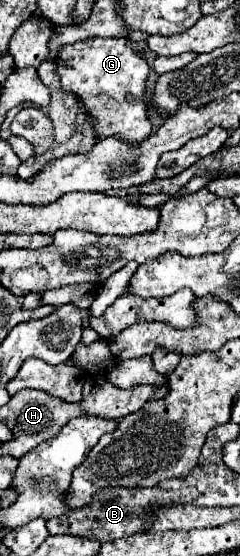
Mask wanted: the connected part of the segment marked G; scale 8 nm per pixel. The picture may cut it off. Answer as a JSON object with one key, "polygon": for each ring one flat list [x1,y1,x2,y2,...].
{"polygon":[[92,37,72,45,62,45,54,63,58,67,62,87,80,97,82,107,86,107,94,125,98,125,98,139,114,135,122,141,136,143,150,135,152,125,144,103,150,65,128,47,126,37]]}

